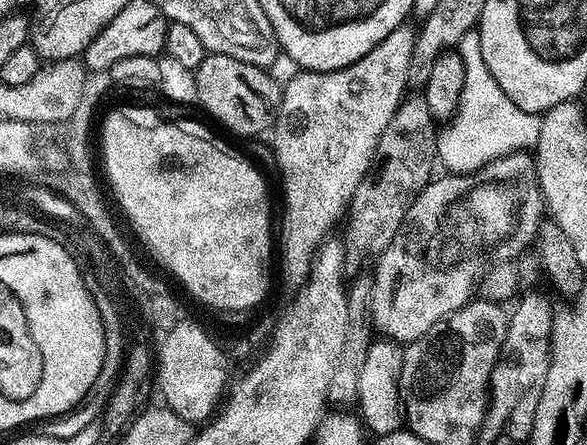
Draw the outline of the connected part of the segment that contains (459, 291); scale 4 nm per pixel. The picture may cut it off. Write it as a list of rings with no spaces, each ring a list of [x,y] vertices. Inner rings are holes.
[[[527,151],[507,152],[489,164],[483,164],[476,172],[443,175],[429,180],[414,198],[406,218],[400,222],[394,242],[390,242],[377,259],[380,261],[376,264],[372,281],[371,314],[375,325],[401,346],[422,338],[430,326],[442,322],[470,303],[493,263],[492,251],[503,244],[506,251],[514,251],[520,232],[526,231],[531,224],[539,225],[546,216],[536,162]]]

